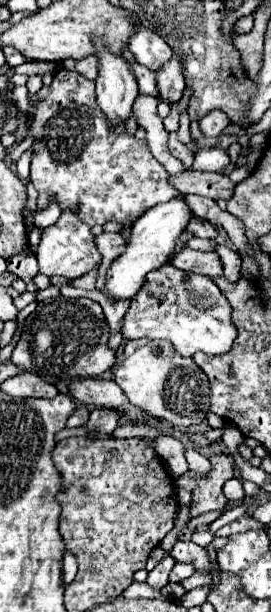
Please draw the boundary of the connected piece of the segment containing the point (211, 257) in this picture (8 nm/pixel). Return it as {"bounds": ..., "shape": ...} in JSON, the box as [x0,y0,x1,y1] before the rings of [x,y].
{"bounds":[170,248,222,276],"shape":[[[184,248],[172,258],[170,264],[184,272],[194,272],[194,274],[206,274],[206,276],[222,274],[222,260],[216,252],[198,252],[192,248]]]}

